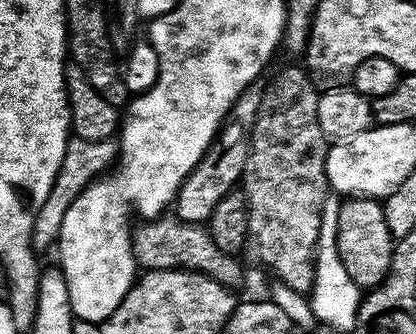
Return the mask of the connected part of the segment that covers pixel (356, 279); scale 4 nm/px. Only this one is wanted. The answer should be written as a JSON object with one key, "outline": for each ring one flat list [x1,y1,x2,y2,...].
{"outline":[[352,196,337,205,336,246,348,278,360,290,369,290,382,283,388,274,396,243,390,235,388,222,384,222,384,210,377,199,369,196]]}

